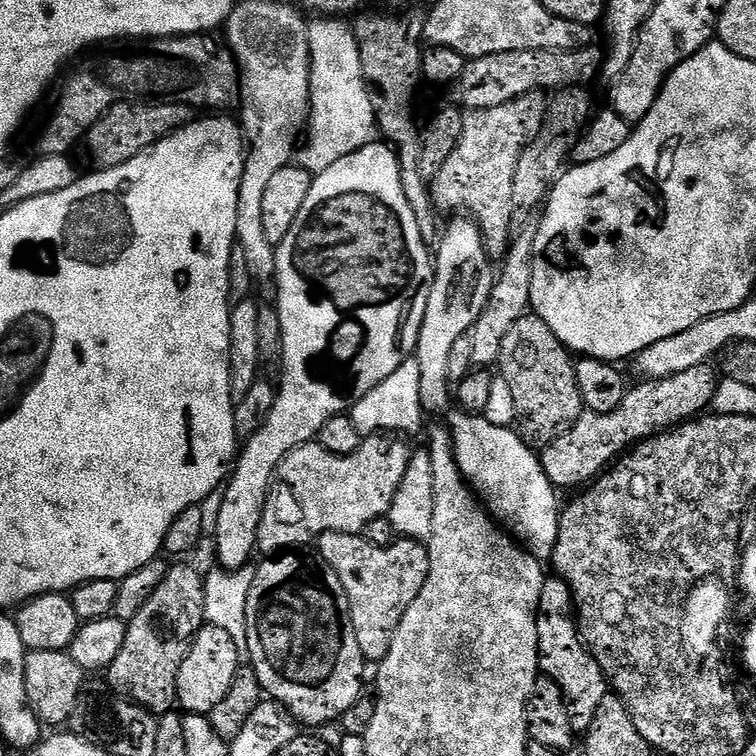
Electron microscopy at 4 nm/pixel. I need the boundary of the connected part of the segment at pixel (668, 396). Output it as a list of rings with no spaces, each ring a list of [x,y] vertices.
[[[703,364],[694,370],[682,370],[682,374],[674,374],[665,380],[641,379],[636,382],[640,384],[633,383],[629,387],[618,410],[610,410],[610,414],[583,412],[566,434],[554,438],[554,442],[539,453],[540,465],[552,487],[563,490],[587,486],[633,446],[707,413],[718,383],[717,373],[710,369],[708,364]]]

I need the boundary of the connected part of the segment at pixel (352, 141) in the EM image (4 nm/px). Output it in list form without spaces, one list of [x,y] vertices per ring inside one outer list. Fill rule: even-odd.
[[[316,18],[308,26],[312,109],[308,111],[306,139],[298,152],[298,164],[313,174],[334,166],[338,158],[346,158],[368,145],[378,124],[374,100],[372,104],[368,97],[370,88],[362,74],[356,34],[344,22],[340,18]]]

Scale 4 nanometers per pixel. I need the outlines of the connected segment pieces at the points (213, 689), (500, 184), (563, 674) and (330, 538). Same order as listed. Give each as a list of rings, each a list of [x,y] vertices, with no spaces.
[[[205,623],[188,646],[188,653],[178,670],[176,683],[176,703],[185,713],[194,716],[208,716],[230,694],[230,686],[236,677],[236,671],[242,667],[242,657],[238,654],[238,646],[234,646],[234,638],[226,634],[219,626]]]
[[[532,92],[506,106],[494,106],[481,112],[468,112],[456,148],[442,162],[438,174],[430,181],[433,205],[437,209],[465,208],[484,236],[489,257],[505,255],[510,243],[511,182],[519,155],[544,124],[549,101],[543,92]]]
[[[555,574],[549,575],[542,586],[542,594],[538,598],[536,629],[540,671],[558,682],[558,690],[562,690],[562,698],[566,702],[566,714],[570,714],[573,733],[587,734],[590,722],[594,722],[594,710],[598,710],[602,698],[610,695],[610,689],[607,678],[602,674],[602,666],[598,666],[598,662],[588,653],[588,647],[580,637],[570,588]]]
[[[341,532],[322,534],[318,547],[320,547],[319,556],[332,567],[334,574],[338,574],[338,582],[342,582],[342,590],[346,590],[346,598],[350,606],[350,622],[354,622],[354,638],[358,638],[358,650],[362,650],[365,661],[384,660],[390,650],[394,630],[398,630],[398,622],[402,622],[402,614],[410,610],[410,602],[418,598],[418,590],[422,590],[426,582],[426,574],[430,570],[427,547],[421,541],[400,538],[383,548],[371,545],[361,535],[351,536]]]

